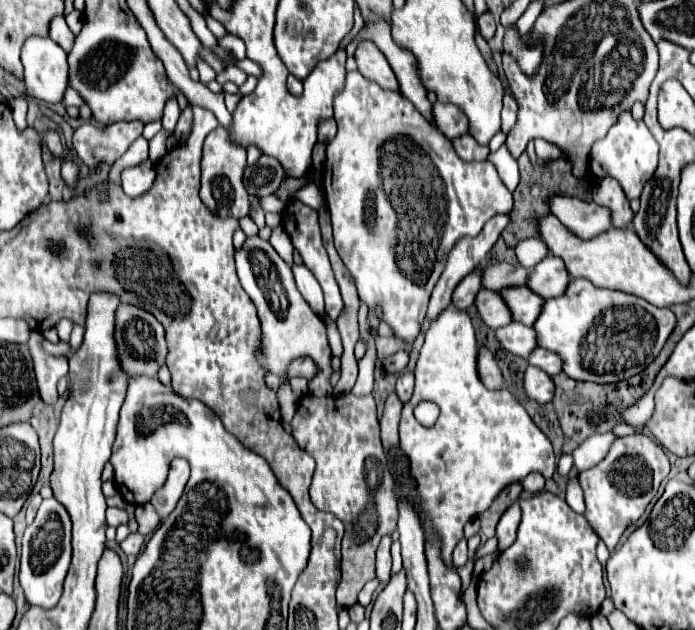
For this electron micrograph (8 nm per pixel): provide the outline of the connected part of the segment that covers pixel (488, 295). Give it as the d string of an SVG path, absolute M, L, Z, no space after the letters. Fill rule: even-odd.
M480 290L476 294L476 300L474 300L476 308L478 308L478 314L482 318L482 322L490 328L500 328L500 326L506 326L510 324L510 314L508 314L508 308L504 306L502 298L498 298L498 292L492 292L492 290Z

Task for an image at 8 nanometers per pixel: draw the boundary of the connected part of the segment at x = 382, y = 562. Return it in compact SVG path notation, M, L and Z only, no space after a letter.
M384 536L378 550L376 550L376 578L380 582L388 582L390 578L390 566L392 566L392 558L390 558L390 536Z

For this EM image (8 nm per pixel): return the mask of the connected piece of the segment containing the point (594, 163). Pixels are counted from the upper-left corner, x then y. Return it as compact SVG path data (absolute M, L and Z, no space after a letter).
M624 110L618 116L618 122L608 130L608 134L602 140L594 142L589 153L588 164L592 180L606 174L606 176L618 180L626 198L632 200L632 198L640 196L644 182L648 182L648 178L652 178L652 174L656 170L658 146L656 146L656 140L652 138L648 126L642 120L634 120L630 110Z

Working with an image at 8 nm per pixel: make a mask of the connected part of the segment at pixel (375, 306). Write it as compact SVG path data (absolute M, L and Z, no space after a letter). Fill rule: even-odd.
M358 70L348 72L346 86L334 102L338 134L328 144L324 166L324 196L332 216L338 256L352 274L360 300L368 306L368 318L378 318L388 324L392 334L406 344L412 344L420 334L428 298L454 244L464 236L476 236L492 216L512 210L512 194L500 182L496 168L488 160L460 160L452 142L414 110L412 102L402 94L380 88L376 82L362 78ZM370 192L374 192L374 230L364 222Z

